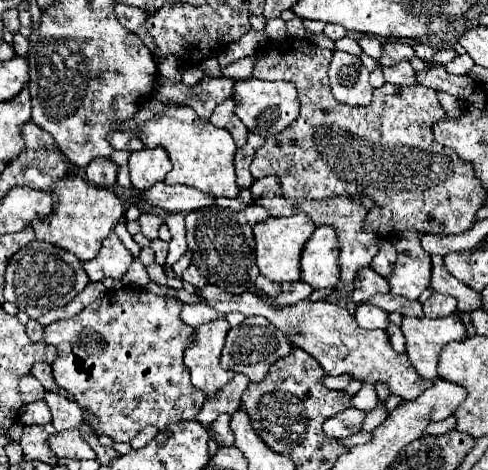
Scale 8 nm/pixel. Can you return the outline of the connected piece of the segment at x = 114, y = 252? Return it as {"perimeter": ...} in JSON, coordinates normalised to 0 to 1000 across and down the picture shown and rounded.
{"perimeter":[[[230,491],[213,509],[205,538],[184,560],[172,560],[172,577],[180,581],[184,598],[213,598],[217,589],[250,594],[270,551],[270,538],[250,521],[242,500]]]}

